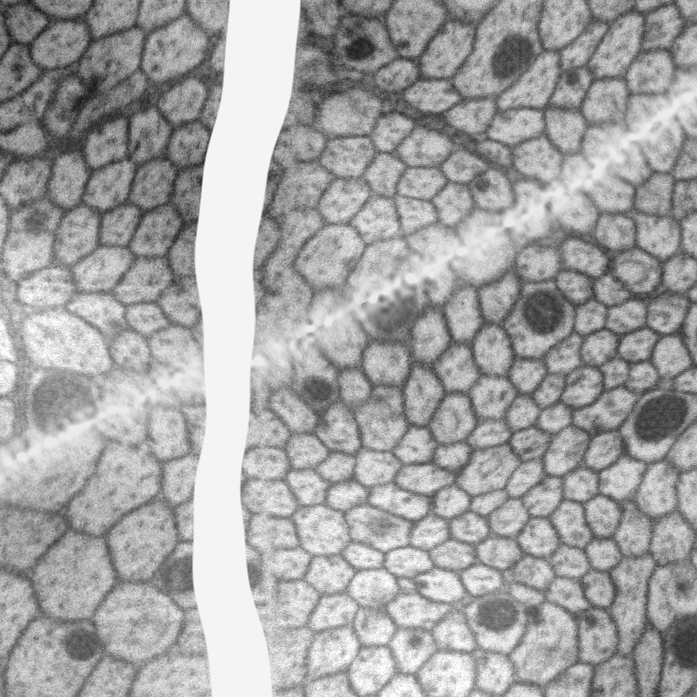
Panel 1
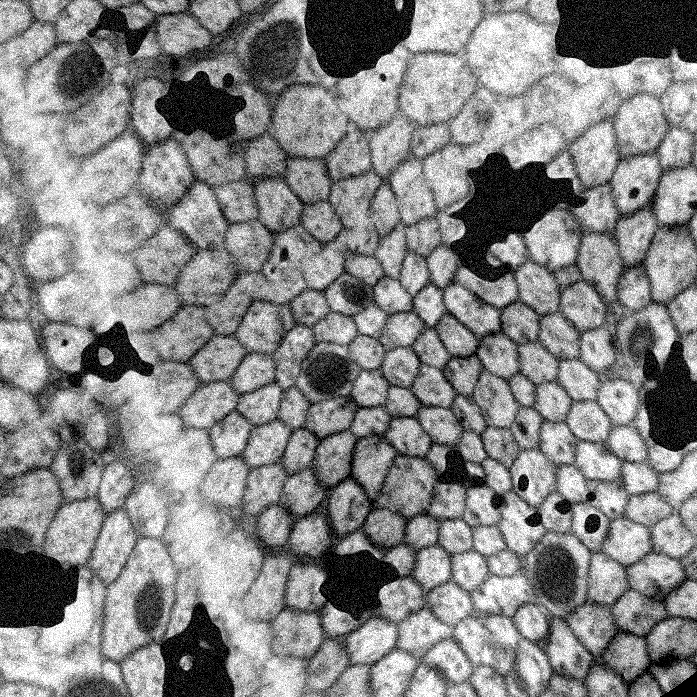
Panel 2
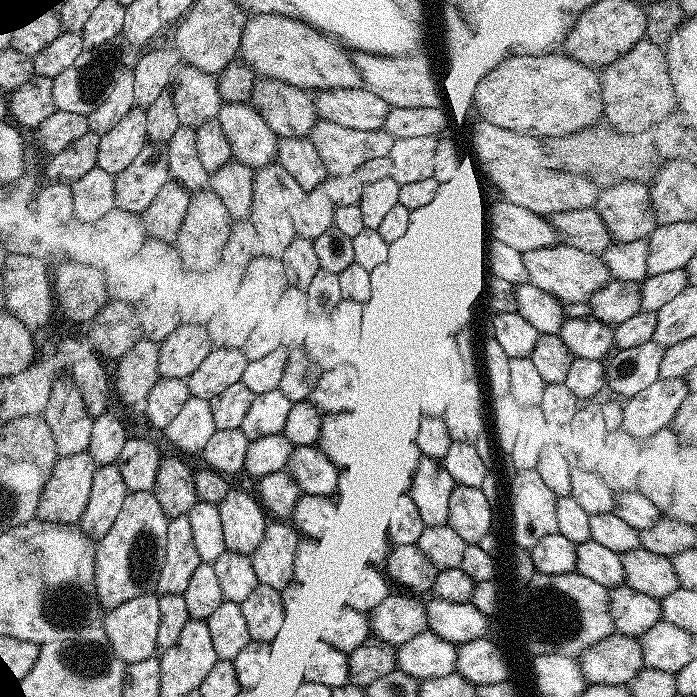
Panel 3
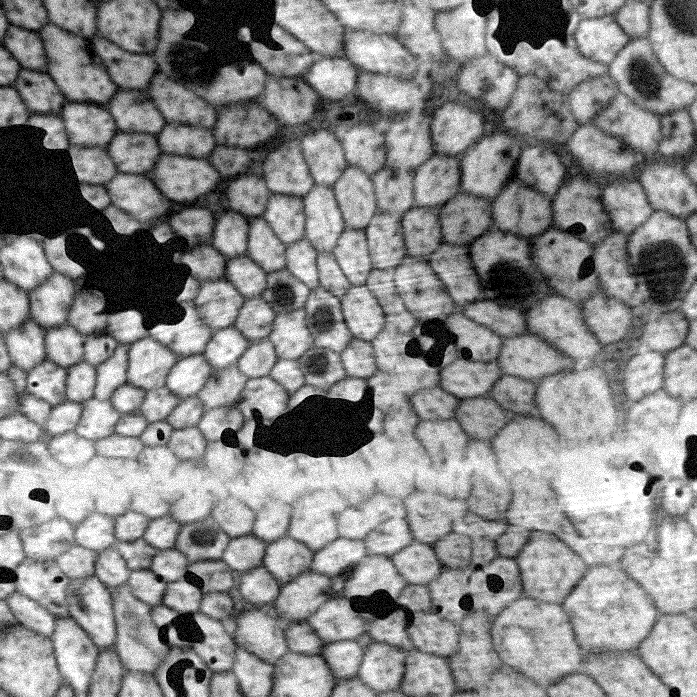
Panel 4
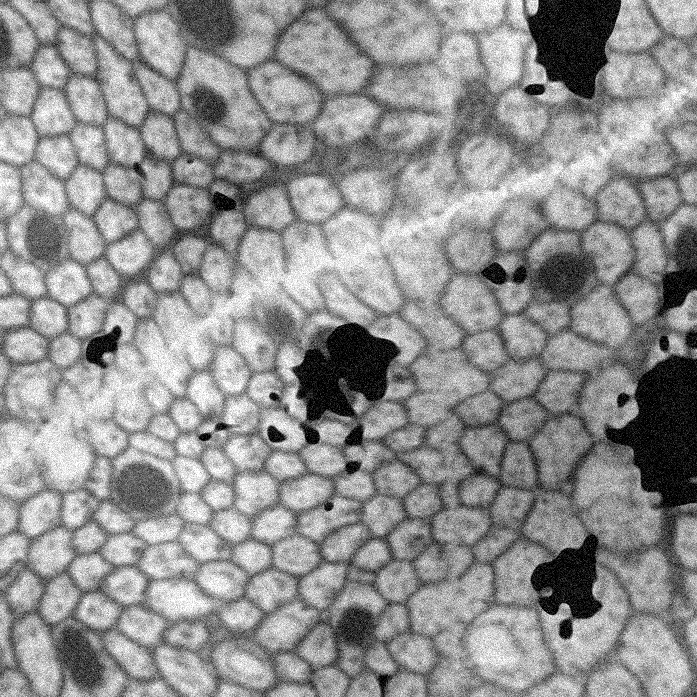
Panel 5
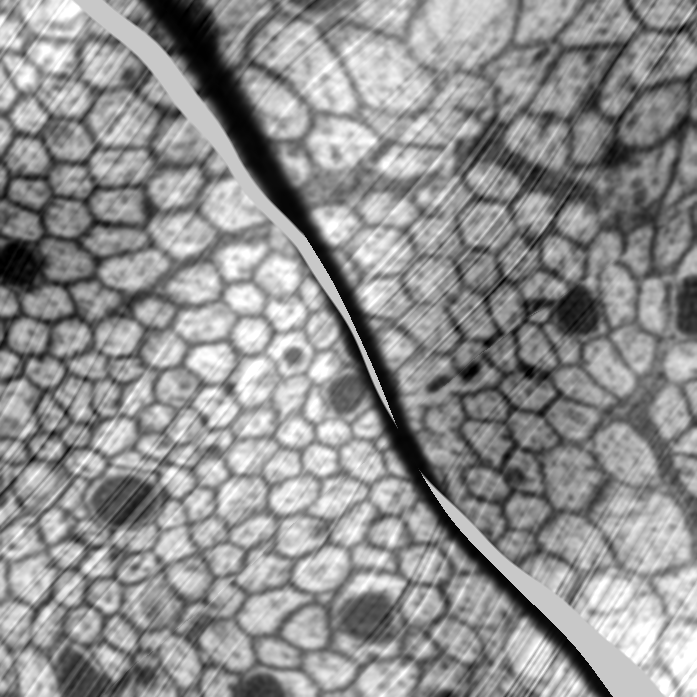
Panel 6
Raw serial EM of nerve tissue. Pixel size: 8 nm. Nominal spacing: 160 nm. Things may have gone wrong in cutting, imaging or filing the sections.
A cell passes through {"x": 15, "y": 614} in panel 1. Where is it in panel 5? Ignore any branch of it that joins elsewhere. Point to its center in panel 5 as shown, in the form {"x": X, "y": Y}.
{"x": 648, "y": 646}

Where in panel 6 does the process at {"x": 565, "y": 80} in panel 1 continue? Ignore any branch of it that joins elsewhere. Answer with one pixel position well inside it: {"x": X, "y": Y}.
{"x": 183, "y": 141}

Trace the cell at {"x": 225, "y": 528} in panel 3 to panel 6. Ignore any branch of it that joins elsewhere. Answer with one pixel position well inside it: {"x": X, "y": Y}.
{"x": 235, "y": 204}

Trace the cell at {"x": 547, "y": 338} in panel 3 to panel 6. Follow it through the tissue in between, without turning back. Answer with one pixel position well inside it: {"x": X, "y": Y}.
{"x": 265, "y": 572}

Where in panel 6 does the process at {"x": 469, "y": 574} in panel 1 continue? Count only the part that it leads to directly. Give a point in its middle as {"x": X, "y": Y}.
{"x": 225, "y": 600}

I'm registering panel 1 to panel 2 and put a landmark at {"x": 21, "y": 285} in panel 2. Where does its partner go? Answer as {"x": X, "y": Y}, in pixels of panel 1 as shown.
{"x": 120, "y": 115}

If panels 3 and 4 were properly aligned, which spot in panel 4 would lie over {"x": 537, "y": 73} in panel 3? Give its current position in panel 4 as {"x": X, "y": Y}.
{"x": 561, "y": 640}

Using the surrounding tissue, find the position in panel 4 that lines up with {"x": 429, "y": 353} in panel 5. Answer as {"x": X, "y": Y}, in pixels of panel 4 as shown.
{"x": 388, "y": 340}

